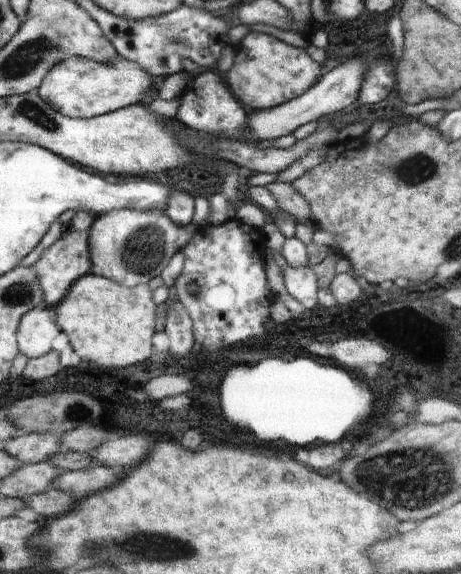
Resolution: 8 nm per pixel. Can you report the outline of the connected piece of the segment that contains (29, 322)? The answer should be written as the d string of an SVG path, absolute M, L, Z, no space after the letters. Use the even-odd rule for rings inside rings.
M46 306L32 308L20 321L20 349L28 356L41 356L51 352L51 342L59 334Z

